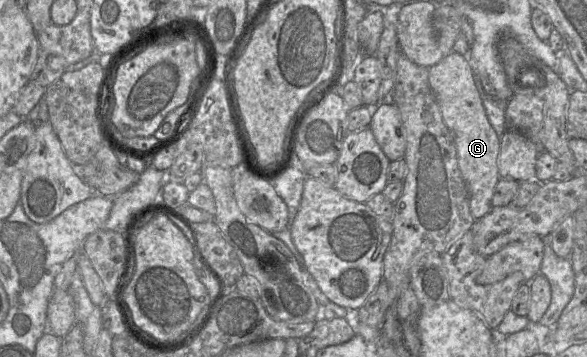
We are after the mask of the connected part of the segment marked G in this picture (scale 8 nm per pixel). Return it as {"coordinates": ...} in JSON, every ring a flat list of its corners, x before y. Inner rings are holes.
{"coordinates":[[454,51,446,54,429,68,428,80,438,101,443,121,454,137,458,167,469,192,471,216,474,220,480,219,492,207,491,198,500,178,497,159,501,137,489,123,474,82,474,73,465,56]]}

